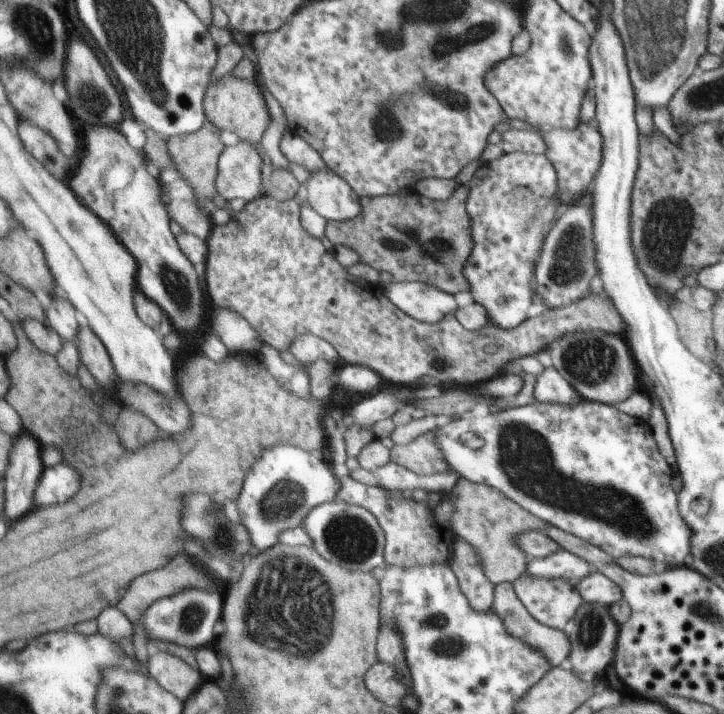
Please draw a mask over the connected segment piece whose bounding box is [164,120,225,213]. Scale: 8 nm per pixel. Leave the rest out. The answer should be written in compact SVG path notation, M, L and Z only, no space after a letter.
M211 120L209 123L203 124L200 131L189 135L176 135L164 141L169 155L176 164L177 171L193 187L199 205L209 213L213 208L212 196L216 190L218 162L225 148L220 141L220 133L221 130Z

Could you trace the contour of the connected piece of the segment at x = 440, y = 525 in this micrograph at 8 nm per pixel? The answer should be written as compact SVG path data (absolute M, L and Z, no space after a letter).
M329 413L322 416L322 426L328 436L328 447L331 451L330 462L332 473L339 478L341 487L337 499L351 505L369 510L379 522L386 538L385 562L388 565L413 569L431 563L450 567L455 559L454 541L456 532L453 530L453 514L455 506L449 499L450 494L440 494L415 488L407 491L386 491L355 481L346 466L347 452L344 437L339 433L335 420Z

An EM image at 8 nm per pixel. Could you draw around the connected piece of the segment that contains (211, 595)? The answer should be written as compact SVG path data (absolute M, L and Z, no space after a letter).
M188 588L174 596L164 597L151 604L144 613L143 624L148 638L167 640L198 650L200 647L210 647L221 624L222 598L214 591Z

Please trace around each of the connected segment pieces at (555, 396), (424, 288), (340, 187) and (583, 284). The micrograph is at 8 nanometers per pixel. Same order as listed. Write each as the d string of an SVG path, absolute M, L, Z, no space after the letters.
M547 368L538 376L538 388L534 396L538 396L540 402L558 402L570 406L576 406L580 402L576 390L564 382L564 378L556 372L555 368Z
M393 280L387 285L386 292L402 312L423 323L438 323L446 315L456 312L454 295L440 292L422 281L397 283Z
M328 168L310 173L310 179L302 188L302 196L327 221L351 221L361 214L360 197L350 184Z
M584 194L578 198L578 204L569 204L558 217L558 224L550 229L550 234L546 236L545 246L542 247L541 256L537 264L537 291L544 298L540 309L544 307L568 307L569 304L577 303L592 292L594 284L597 282L598 266L596 266L596 248L594 248L594 236L592 236L592 194Z

